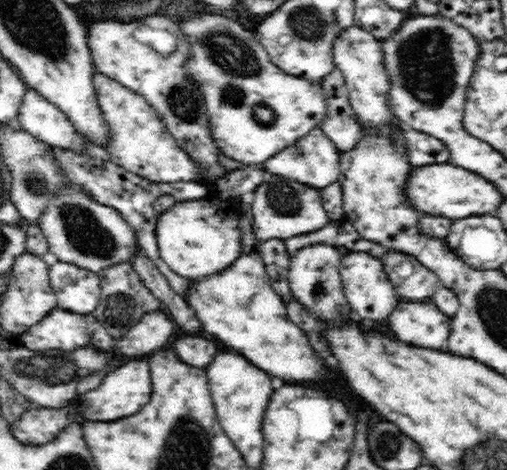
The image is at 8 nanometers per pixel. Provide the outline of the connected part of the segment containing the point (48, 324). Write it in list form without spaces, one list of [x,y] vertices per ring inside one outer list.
[[[57,308],[49,314],[49,318],[41,320],[25,334],[21,334],[21,345],[33,352],[47,350],[75,350],[90,344],[87,319],[84,314],[63,312]]]

